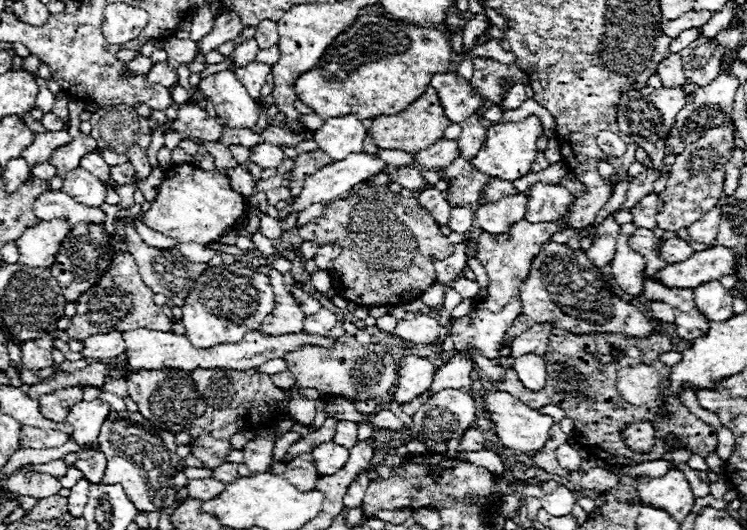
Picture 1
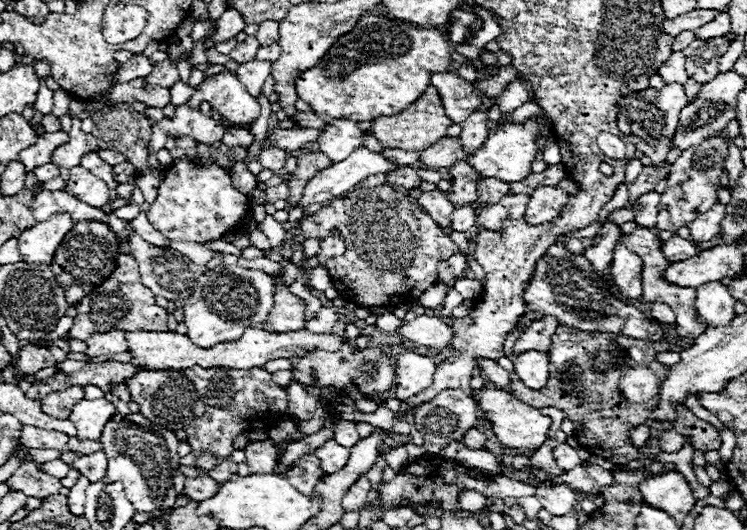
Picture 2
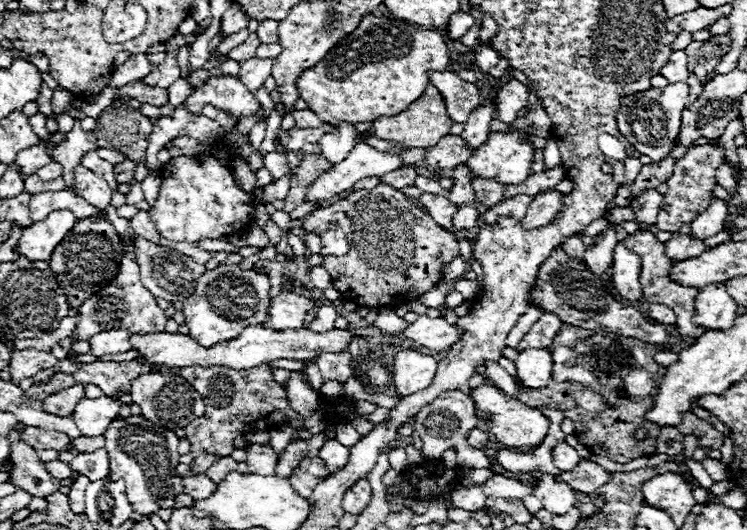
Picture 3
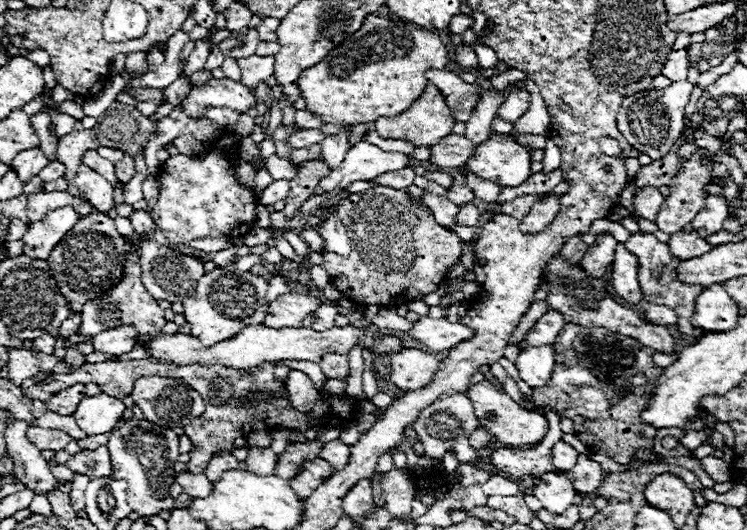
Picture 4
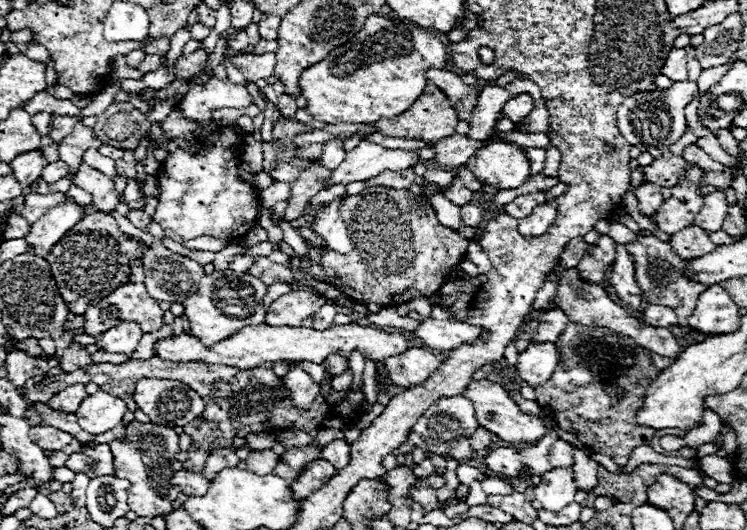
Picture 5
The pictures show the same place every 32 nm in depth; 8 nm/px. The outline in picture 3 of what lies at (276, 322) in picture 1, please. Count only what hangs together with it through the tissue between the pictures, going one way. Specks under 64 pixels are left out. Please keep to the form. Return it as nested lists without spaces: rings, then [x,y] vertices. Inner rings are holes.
[[[282,292],[278,294],[268,310],[268,318],[264,322],[266,328],[302,328],[306,312],[314,306],[314,300],[298,296],[294,292]]]

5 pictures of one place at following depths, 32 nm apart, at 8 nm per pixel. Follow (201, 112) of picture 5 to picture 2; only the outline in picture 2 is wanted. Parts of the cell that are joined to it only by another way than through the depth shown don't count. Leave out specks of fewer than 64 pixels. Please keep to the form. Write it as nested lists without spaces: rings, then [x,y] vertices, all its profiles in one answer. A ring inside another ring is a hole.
[[[228,72],[208,76],[206,82],[196,88],[196,92],[186,104],[190,108],[200,108],[202,102],[211,104],[218,114],[228,119],[234,127],[253,124],[256,116],[260,114],[258,100],[248,94],[244,84],[234,74]]]

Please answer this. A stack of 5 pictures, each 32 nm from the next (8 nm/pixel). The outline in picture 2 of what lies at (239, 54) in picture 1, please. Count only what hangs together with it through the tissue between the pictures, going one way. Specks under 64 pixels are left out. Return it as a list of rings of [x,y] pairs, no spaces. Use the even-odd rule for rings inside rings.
[[[248,36],[242,44],[238,44],[232,52],[230,52],[230,58],[232,60],[236,60],[238,64],[244,64],[244,62],[248,62],[248,60],[252,60],[252,58],[256,58],[256,52],[258,52],[258,40],[254,38],[254,36]]]

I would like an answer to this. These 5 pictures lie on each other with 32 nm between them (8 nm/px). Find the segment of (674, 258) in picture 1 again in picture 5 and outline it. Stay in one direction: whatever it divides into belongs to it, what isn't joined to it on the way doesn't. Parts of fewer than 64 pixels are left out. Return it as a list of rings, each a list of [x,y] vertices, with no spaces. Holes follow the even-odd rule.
[[[688,226],[676,234],[670,236],[672,248],[676,248],[676,254],[684,256],[686,260],[704,256],[712,250],[716,250],[716,244],[710,240],[710,234],[706,234],[700,226]]]

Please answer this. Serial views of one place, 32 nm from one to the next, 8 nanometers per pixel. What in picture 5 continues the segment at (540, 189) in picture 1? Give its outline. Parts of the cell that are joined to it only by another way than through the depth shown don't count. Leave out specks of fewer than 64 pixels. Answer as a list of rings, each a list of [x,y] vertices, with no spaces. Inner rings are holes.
[[[546,202],[540,208],[536,208],[536,212],[532,212],[532,216],[526,216],[524,220],[518,222],[518,232],[524,238],[538,238],[542,234],[548,232],[548,228],[552,226],[556,216],[556,202]]]

